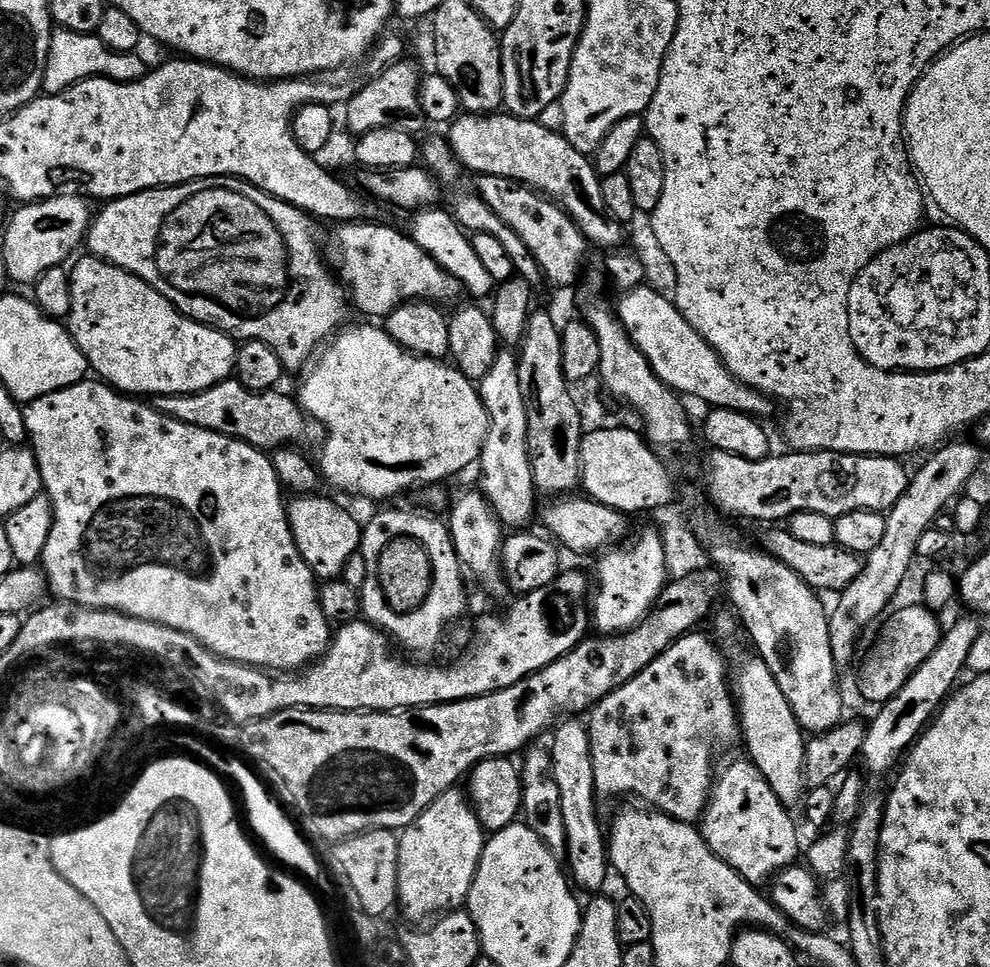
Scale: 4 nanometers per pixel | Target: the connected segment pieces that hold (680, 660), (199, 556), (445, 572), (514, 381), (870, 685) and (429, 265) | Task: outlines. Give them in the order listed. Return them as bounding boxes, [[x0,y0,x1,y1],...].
[[586,630,738,824],[23,378,334,674],[358,508,466,658],[478,351,538,530],[858,605,942,706],[326,222,458,318]]

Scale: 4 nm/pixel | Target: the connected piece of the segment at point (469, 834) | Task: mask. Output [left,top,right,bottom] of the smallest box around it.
[396,787,486,922]

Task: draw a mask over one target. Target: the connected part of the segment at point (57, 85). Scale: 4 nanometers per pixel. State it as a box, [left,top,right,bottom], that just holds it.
[43,28,146,96]

